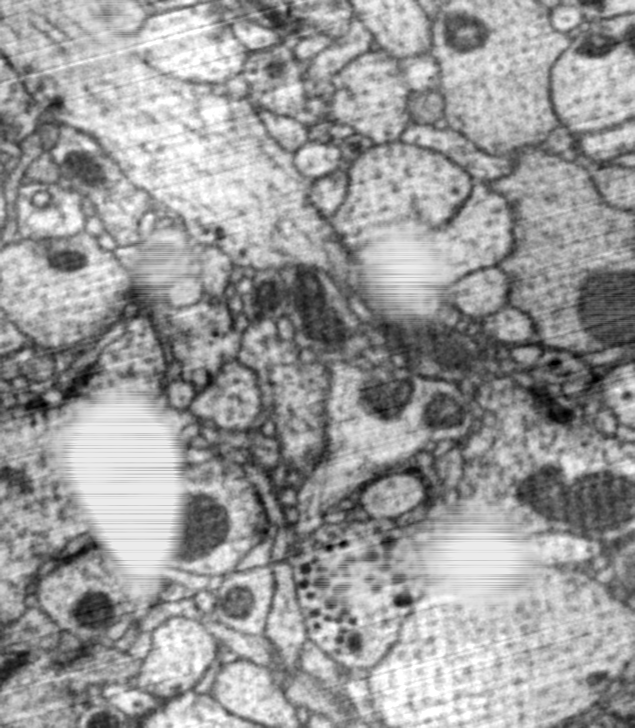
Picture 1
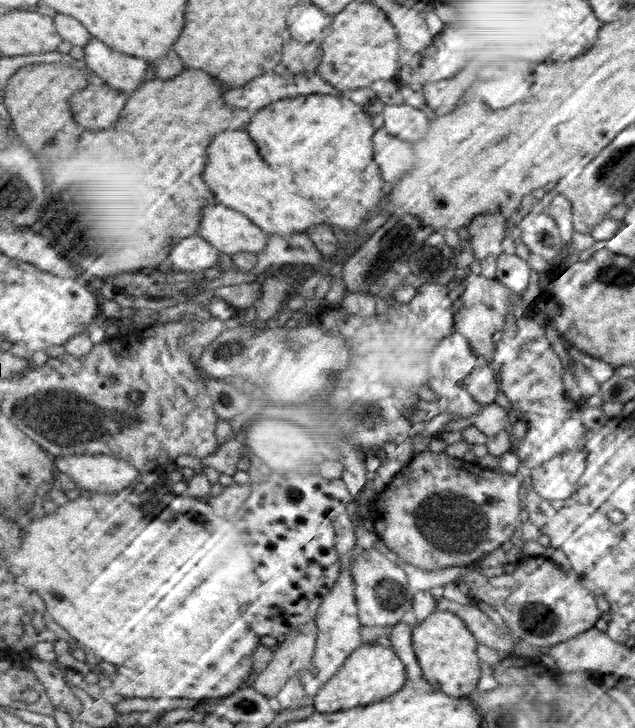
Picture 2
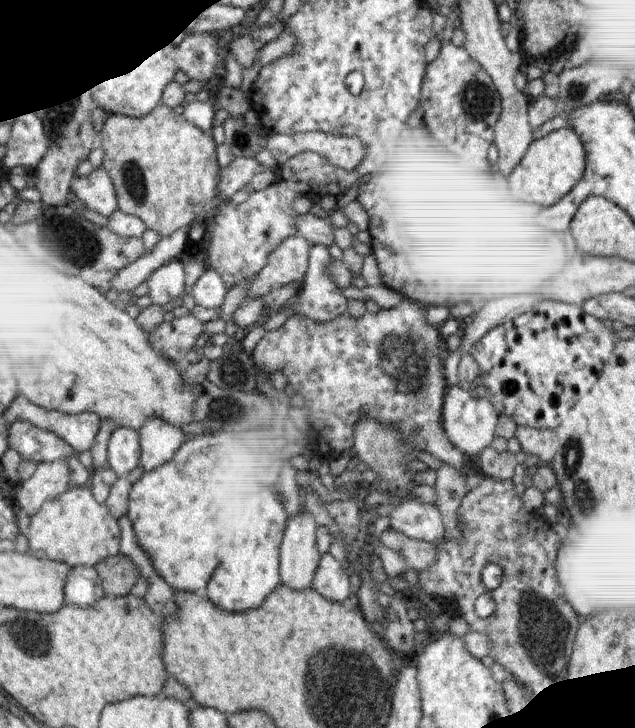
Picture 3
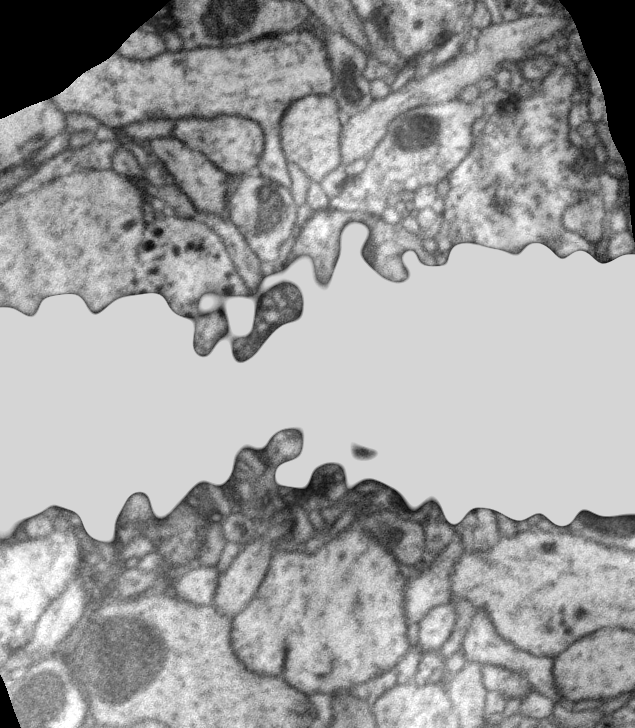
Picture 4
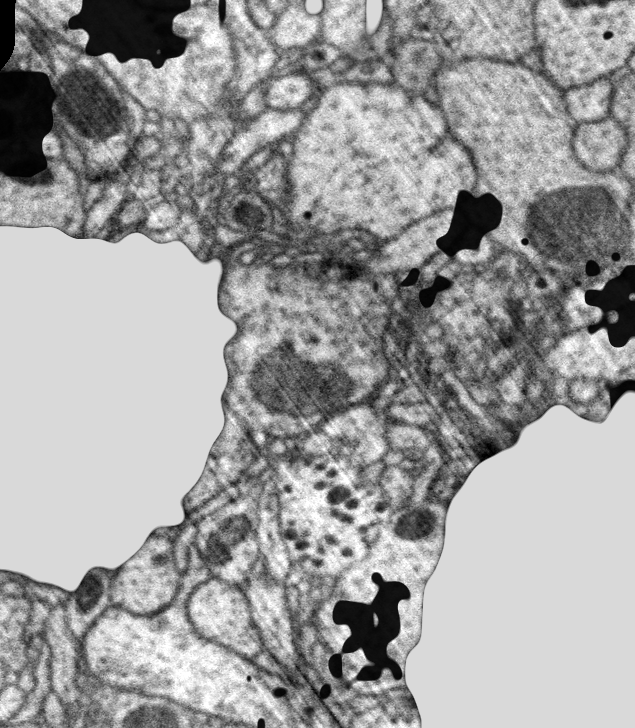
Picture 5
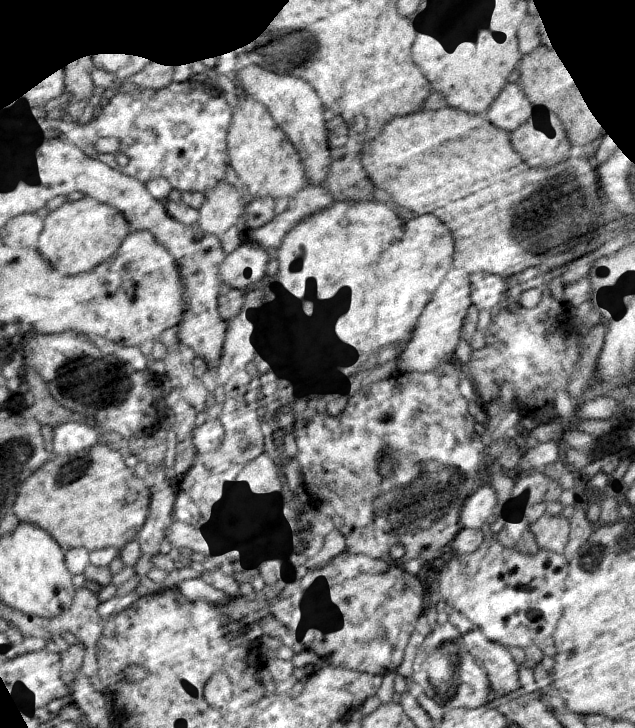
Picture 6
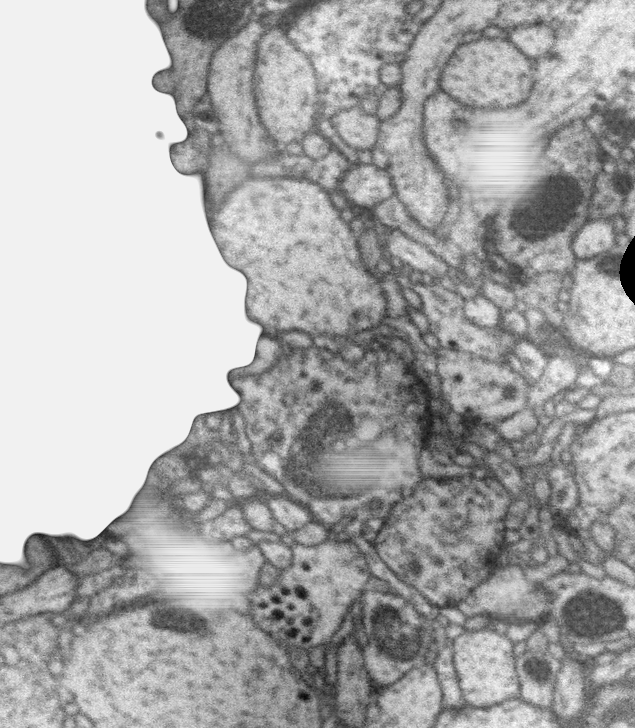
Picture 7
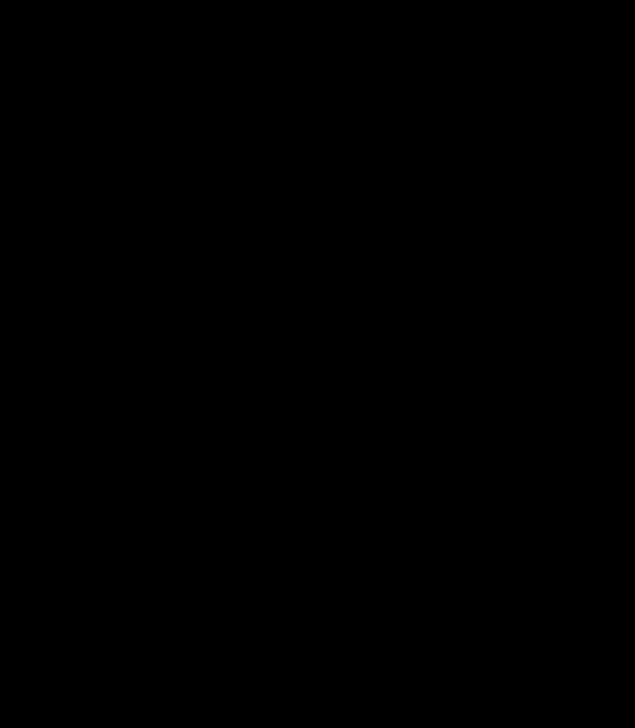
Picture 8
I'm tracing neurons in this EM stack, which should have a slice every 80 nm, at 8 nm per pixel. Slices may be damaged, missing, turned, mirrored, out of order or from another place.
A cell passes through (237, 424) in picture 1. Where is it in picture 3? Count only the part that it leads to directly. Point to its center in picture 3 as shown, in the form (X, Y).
(319, 300)

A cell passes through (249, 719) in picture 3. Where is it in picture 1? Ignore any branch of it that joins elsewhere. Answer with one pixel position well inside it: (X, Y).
(628, 188)

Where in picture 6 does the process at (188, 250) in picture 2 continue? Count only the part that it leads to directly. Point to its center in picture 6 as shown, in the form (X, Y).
(487, 289)

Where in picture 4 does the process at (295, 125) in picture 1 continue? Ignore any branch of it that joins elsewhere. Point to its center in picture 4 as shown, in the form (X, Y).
(482, 645)

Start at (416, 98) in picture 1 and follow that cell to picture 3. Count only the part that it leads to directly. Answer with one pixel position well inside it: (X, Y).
(118, 575)

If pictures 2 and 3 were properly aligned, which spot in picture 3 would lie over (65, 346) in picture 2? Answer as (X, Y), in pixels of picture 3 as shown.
(476, 663)

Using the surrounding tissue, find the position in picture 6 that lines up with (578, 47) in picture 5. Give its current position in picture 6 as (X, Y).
(471, 64)

